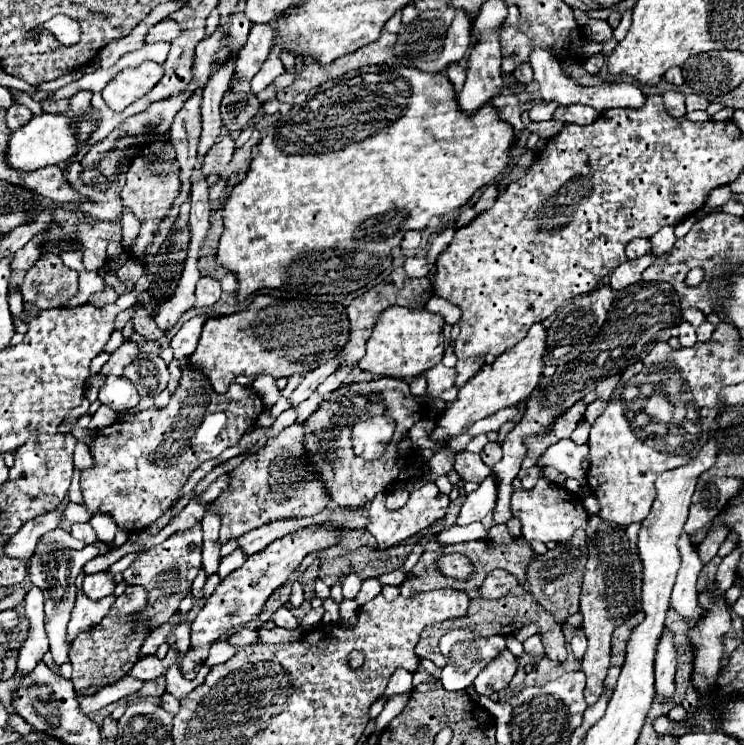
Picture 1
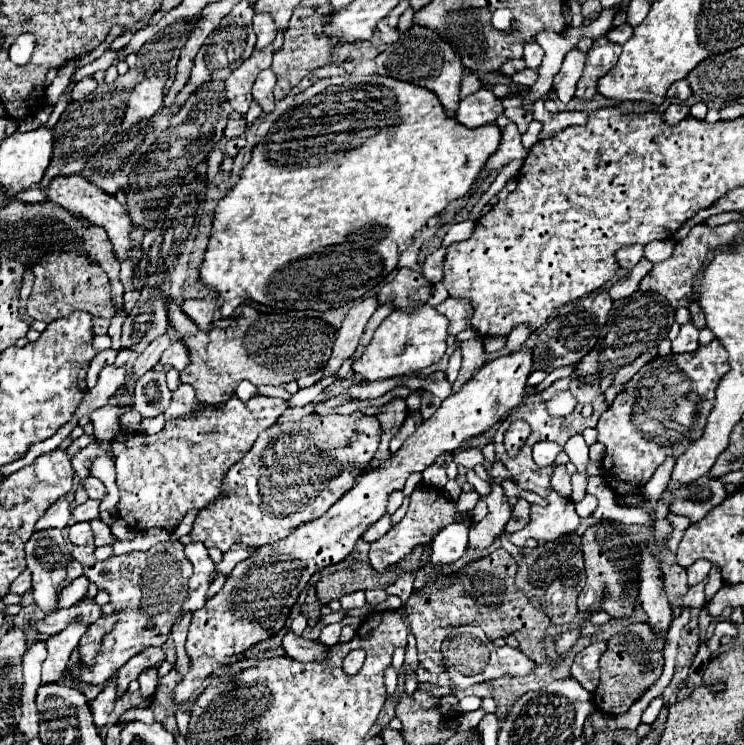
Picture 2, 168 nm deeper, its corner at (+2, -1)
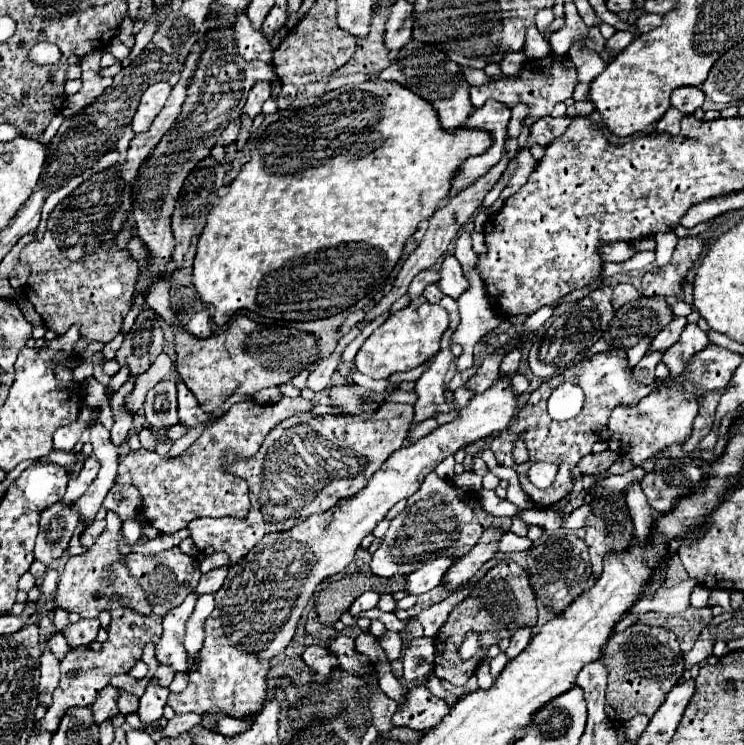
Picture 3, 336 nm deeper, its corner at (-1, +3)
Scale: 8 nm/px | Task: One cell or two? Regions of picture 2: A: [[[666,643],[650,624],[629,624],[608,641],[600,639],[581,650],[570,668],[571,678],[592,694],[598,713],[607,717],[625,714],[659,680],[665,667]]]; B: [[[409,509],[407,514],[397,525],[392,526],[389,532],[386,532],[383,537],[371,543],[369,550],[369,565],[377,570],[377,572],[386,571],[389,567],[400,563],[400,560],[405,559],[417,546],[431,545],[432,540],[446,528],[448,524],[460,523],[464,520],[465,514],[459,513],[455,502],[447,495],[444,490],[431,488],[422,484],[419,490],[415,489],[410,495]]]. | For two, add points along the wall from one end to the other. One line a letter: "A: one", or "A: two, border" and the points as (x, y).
A: two, border (607, 641), (606, 649), (598, 659), (600, 676), (598, 686), (592, 695)
B: one

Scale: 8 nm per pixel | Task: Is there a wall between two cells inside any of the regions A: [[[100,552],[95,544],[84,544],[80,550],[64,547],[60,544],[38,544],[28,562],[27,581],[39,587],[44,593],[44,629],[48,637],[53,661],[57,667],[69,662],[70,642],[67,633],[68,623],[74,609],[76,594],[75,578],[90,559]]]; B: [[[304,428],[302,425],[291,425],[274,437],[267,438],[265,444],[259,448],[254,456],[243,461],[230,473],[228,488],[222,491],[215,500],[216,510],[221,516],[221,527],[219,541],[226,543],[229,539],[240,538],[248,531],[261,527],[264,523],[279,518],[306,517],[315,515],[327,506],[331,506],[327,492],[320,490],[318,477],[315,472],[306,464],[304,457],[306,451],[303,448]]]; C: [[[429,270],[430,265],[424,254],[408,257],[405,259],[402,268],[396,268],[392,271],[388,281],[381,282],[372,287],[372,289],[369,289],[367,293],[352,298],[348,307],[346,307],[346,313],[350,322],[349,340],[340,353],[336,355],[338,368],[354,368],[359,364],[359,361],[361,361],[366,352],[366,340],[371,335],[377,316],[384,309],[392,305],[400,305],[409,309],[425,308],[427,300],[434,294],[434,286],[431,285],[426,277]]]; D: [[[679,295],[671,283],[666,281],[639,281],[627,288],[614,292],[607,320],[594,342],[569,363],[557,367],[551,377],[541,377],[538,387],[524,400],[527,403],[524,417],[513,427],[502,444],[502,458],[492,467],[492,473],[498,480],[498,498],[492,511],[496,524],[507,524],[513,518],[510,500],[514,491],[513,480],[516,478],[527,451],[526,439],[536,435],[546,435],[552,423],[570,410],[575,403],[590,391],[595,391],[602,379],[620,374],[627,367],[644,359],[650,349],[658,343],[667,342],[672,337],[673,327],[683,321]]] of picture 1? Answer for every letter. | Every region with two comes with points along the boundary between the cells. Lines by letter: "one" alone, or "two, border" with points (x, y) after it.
A: one
B: one
C: two, border (403, 268), (408, 275), (413, 277), (425, 276)
D: one

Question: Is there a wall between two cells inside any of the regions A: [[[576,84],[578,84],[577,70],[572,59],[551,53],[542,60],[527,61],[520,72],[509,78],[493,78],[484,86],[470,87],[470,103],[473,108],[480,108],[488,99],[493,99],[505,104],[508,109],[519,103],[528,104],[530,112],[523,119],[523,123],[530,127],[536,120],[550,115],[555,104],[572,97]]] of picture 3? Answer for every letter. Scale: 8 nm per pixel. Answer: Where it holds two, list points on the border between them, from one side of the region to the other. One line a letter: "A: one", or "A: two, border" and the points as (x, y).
A: one

